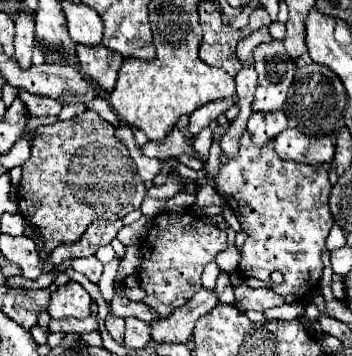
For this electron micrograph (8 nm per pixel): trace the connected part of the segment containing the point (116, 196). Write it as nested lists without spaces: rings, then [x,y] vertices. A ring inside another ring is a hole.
[[[85,110],[71,120],[37,128],[35,140],[31,144],[31,158],[23,164],[17,202],[21,214],[39,230],[41,238],[45,240],[45,248],[39,252],[39,256],[45,258],[55,246],[63,242],[77,242],[93,220],[119,220],[125,214],[139,210],[145,192],[147,188],[137,174],[127,146],[115,136],[115,126],[103,120],[97,112]]]

